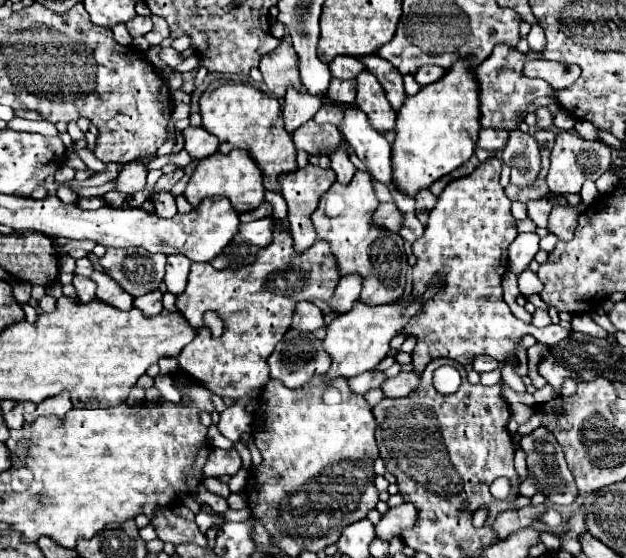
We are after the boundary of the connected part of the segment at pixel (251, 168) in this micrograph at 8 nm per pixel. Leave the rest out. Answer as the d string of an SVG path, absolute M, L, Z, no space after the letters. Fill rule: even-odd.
M234 149L228 155L222 153L214 153L210 157L204 157L194 175L190 177L190 183L184 191L184 197L196 207L200 205L202 199L212 197L212 195L220 195L220 197L228 197L234 205L234 209L238 209L240 213L244 211L252 211L256 209L262 201L264 201L264 185L262 185L262 171L258 169L258 165L254 163L254 159L250 157L250 153L242 151L242 149Z

